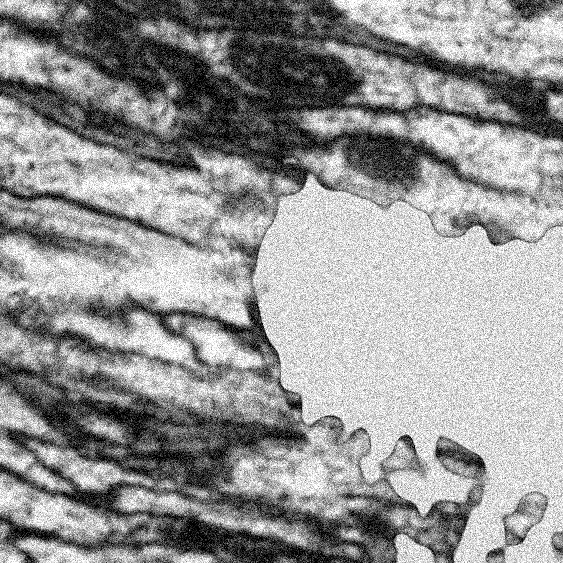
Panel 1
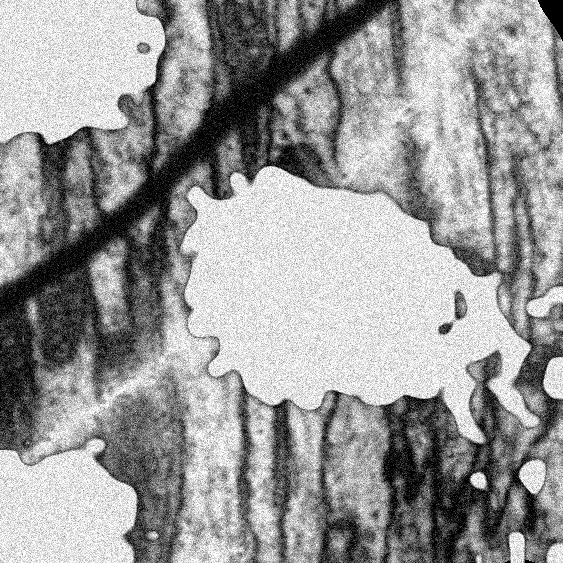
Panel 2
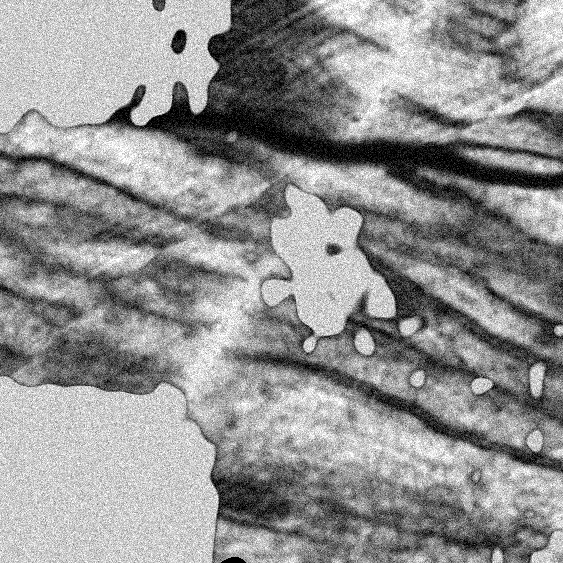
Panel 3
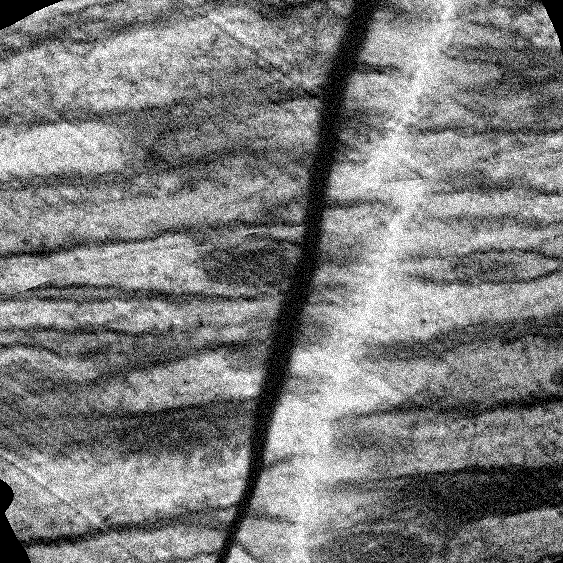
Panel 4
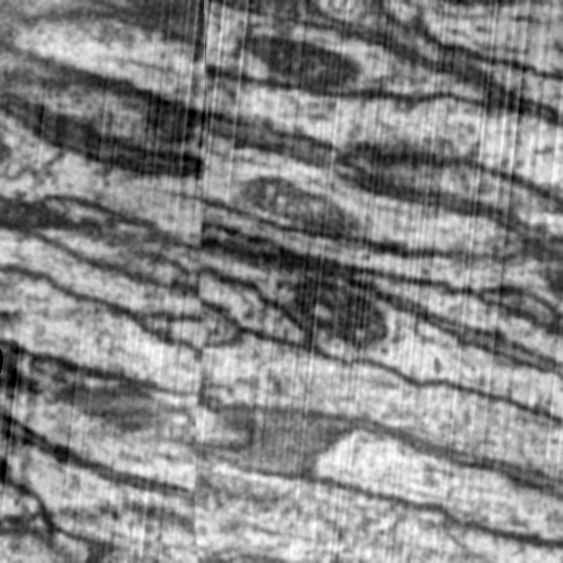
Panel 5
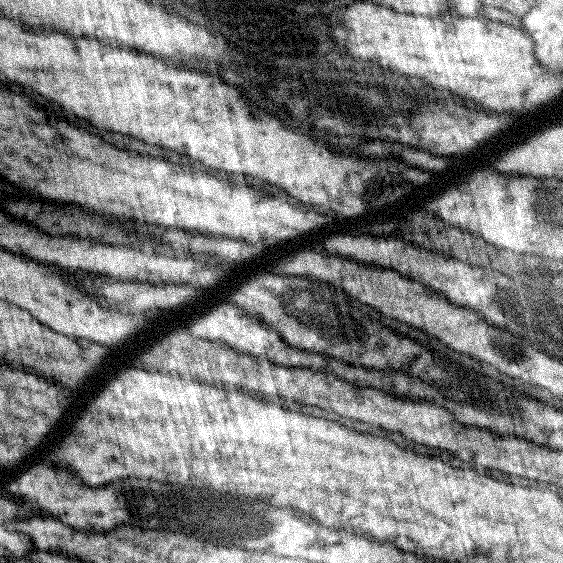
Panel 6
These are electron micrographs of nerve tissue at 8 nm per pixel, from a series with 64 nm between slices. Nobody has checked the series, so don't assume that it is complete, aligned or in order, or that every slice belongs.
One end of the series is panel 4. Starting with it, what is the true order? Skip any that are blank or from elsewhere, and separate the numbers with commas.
4, 5, 2, 1, 3, 6

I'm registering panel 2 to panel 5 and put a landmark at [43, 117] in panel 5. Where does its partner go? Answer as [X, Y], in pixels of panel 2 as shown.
[163, 544]

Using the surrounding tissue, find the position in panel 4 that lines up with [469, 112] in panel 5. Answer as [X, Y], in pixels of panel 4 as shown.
[202, 498]

